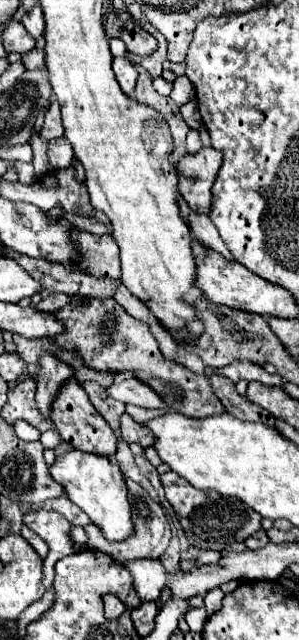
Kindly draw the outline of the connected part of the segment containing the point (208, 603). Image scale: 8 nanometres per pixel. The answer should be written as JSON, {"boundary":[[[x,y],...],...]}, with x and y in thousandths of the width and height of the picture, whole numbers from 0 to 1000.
{"boundary":[[[712,920],[712,923],[699,923],[692,930],[686,930],[686,952],[692,952],[692,958],[699,961],[712,961],[719,955],[732,955],[739,952],[739,939],[746,939],[746,923],[739,920]]]}

